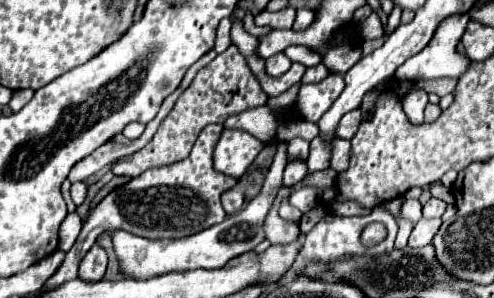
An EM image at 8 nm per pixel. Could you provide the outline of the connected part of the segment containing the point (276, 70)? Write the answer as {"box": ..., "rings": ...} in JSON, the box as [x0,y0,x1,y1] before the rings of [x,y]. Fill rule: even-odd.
{"box":[265,55,291,77],"rings":[[[275,55],[275,57],[265,59],[265,73],[271,77],[283,75],[289,67],[291,67],[291,61],[285,55]]]}

